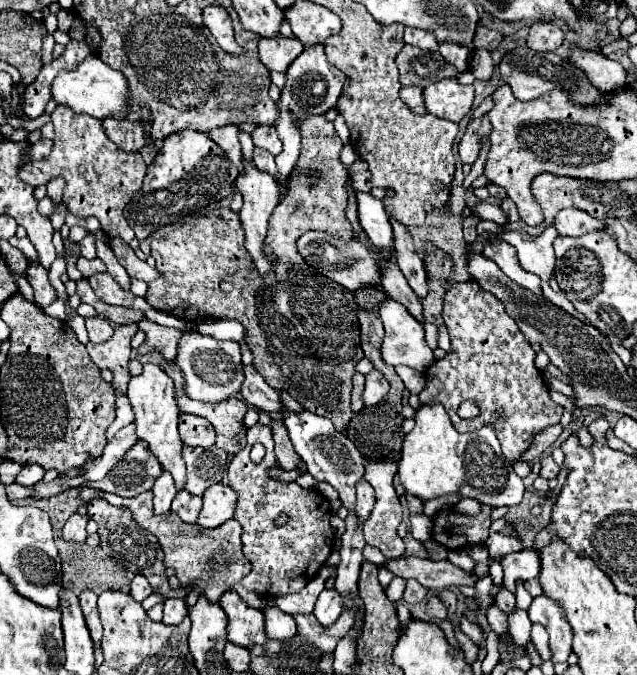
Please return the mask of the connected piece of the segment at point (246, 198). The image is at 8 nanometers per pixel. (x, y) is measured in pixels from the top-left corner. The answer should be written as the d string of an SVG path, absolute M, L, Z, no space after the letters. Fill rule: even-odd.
M245 164L245 176L239 176L235 186L243 194L243 208L241 208L239 216L241 216L241 224L243 224L243 230L245 230L245 248L249 250L249 254L253 258L253 266L257 268L257 272L269 274L273 270L273 266L279 262L275 256L265 252L265 238L267 238L267 230L269 230L269 218L271 218L273 210L279 204L277 180L273 176Z

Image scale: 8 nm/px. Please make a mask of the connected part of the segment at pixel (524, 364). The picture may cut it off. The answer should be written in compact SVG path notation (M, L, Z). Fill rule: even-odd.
M475 282L453 284L445 294L443 320L451 336L453 352L427 368L427 386L419 398L421 402L433 400L445 406L457 432L477 432L485 424L493 424L503 456L513 462L515 456L521 456L521 452L529 448L537 432L559 424L563 406L549 398L545 378L535 366L535 350L513 318L509 318L497 296ZM465 400L477 404L477 418L465 420L457 414Z

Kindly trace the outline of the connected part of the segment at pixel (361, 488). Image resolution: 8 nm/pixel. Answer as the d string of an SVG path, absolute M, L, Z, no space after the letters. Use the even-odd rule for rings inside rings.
M359 480L357 482L357 506L355 506L355 512L359 514L359 522L365 522L369 518L369 512L373 508L373 488L367 480Z

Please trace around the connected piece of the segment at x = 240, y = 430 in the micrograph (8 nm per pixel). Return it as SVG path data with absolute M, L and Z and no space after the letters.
M161 358L161 370L167 372L173 382L175 382L175 400L177 400L177 406L181 412L193 412L197 416L203 416L207 418L213 428L215 428L215 434L217 434L217 440L215 440L215 446L225 450L227 454L237 454L245 444L247 444L247 428L243 424L243 416L247 412L247 404L239 398L229 398L229 400L223 400L223 402L201 402L201 400L191 400L187 394L185 394L185 376L181 372L181 368L177 366L175 360L167 360L167 358Z

